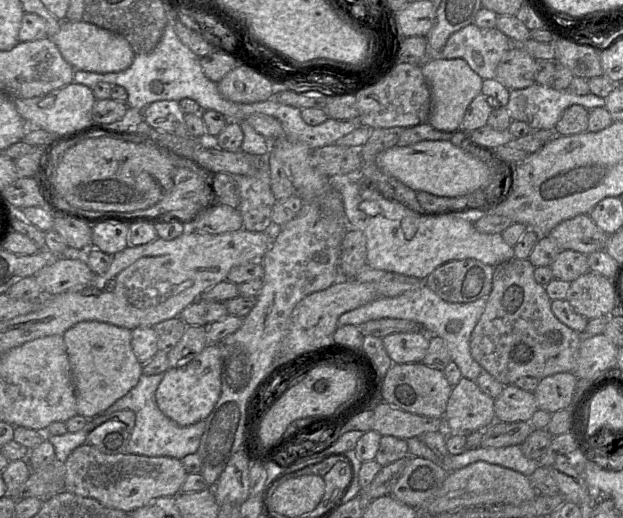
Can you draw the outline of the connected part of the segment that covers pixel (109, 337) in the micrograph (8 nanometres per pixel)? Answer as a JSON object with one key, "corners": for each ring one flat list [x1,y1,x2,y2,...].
{"corners":[[82,321,64,334,74,383,77,415,88,419,102,413,136,386,143,364,132,349,132,331,100,321]]}

